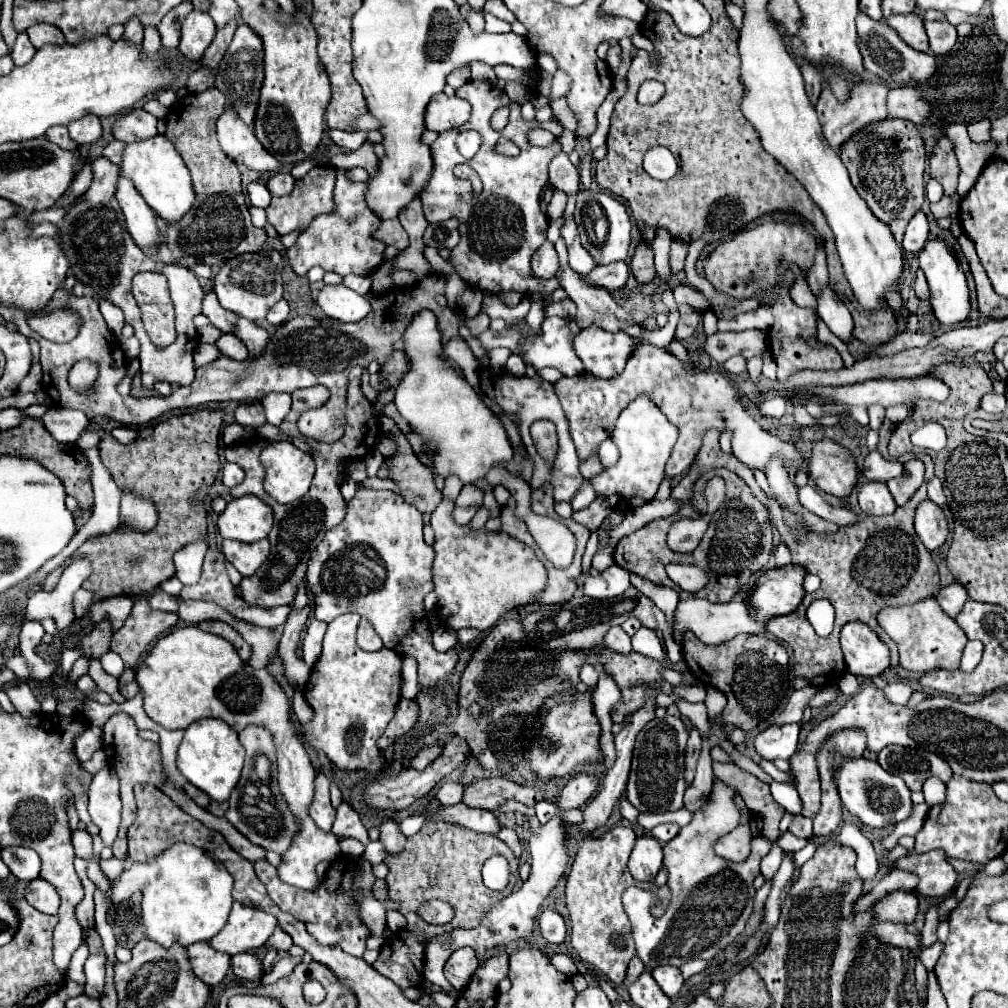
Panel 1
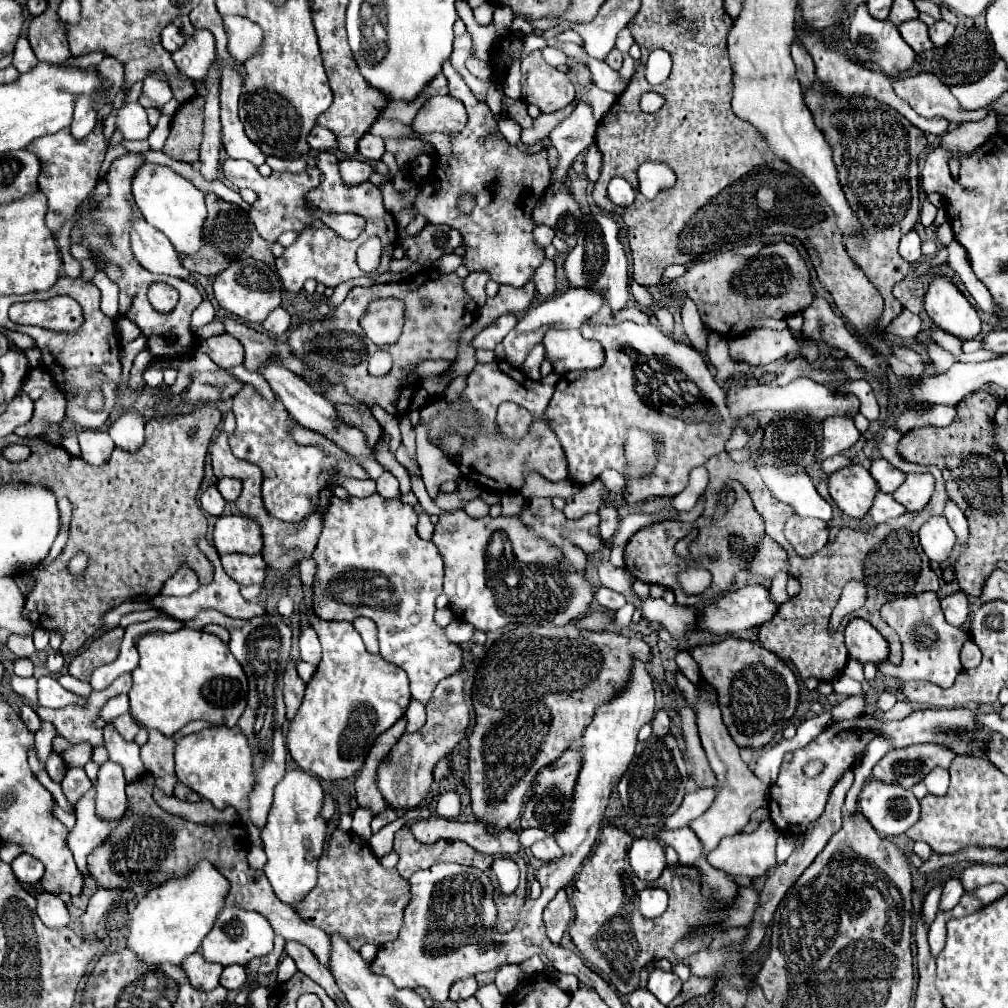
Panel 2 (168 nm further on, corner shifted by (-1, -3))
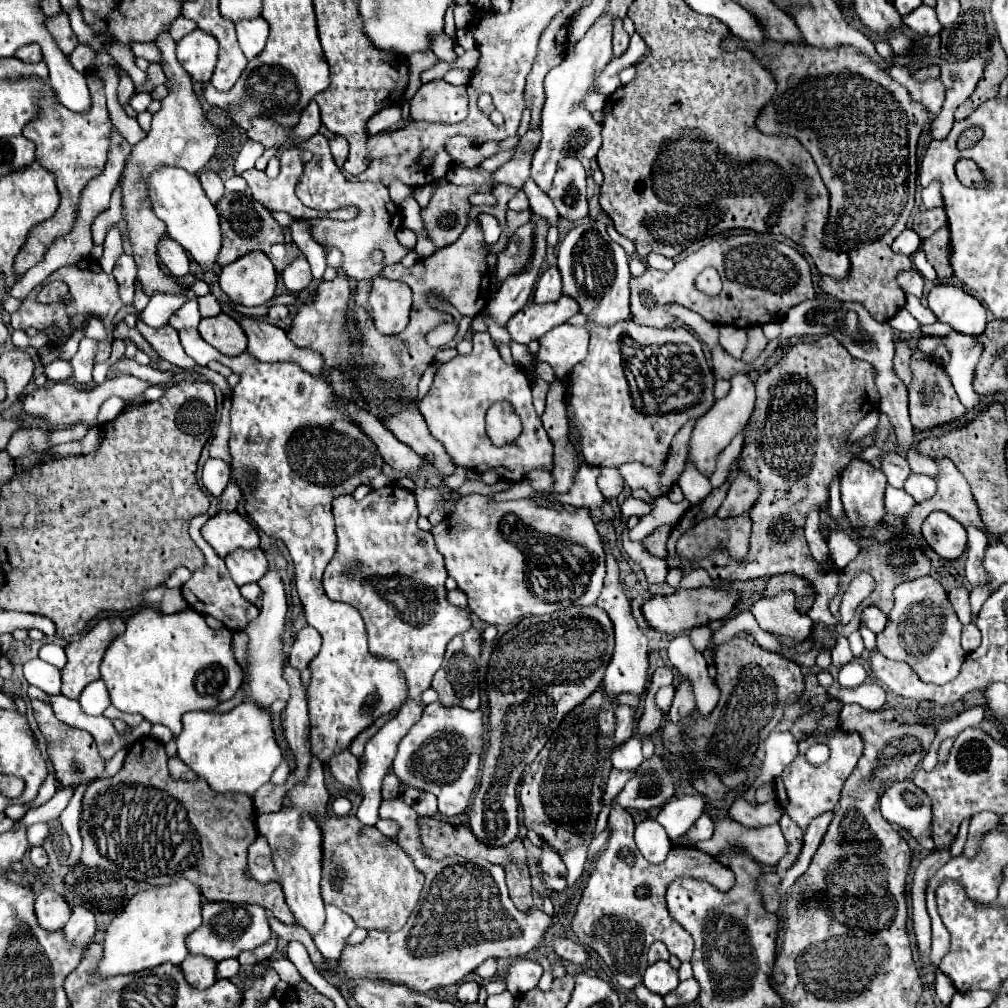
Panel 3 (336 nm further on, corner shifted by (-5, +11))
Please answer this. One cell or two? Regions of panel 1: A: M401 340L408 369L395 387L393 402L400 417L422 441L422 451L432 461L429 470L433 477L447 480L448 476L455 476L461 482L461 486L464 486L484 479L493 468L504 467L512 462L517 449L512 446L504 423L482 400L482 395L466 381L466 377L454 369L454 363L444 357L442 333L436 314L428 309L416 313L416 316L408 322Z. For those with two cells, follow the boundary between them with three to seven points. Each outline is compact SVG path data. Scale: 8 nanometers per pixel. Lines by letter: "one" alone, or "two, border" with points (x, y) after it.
A: one

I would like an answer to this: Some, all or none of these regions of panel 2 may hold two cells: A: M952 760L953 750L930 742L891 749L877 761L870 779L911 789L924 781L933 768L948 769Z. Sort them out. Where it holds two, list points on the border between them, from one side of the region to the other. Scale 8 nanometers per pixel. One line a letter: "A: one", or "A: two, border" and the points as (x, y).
A: one

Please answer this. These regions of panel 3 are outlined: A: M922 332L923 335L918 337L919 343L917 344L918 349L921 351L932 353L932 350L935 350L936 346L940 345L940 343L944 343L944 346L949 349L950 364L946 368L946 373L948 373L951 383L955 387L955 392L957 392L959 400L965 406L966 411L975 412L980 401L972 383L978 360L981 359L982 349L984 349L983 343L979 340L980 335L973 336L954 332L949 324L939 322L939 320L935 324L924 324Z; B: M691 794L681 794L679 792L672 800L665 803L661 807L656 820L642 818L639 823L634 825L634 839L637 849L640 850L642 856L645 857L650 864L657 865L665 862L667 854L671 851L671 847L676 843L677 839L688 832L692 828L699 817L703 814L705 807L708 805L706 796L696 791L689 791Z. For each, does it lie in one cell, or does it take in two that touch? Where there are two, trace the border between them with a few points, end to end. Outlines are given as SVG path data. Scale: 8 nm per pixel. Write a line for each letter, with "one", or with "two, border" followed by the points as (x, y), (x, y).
A: two, border (953, 331), (951, 330), (944, 336), (923, 335)
B: two, border (655, 821), (664, 829), (666, 835), (674, 843)

